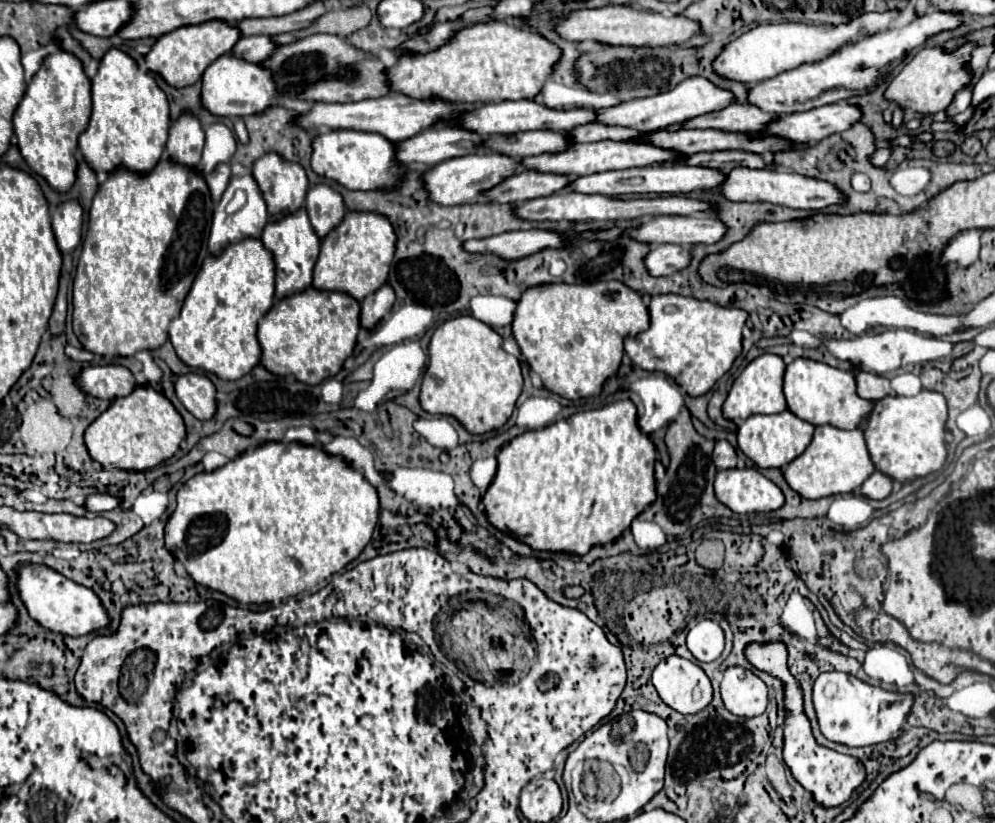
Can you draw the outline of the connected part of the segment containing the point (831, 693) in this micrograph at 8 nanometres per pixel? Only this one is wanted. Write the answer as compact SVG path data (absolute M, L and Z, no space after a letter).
M831 671L817 677L813 687L813 703L817 709L819 727L829 741L843 743L847 747L867 747L875 743L895 741L903 733L903 727L907 725L907 717L915 703L915 695L885 691L881 687L859 681L849 673Z

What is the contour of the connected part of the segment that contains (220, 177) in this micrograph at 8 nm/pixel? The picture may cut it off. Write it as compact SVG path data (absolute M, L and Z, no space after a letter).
M221 163L221 165L217 165L211 173L205 175L205 181L207 181L209 189L211 189L211 197L213 197L215 203L221 199L221 193L227 189L229 177L231 177L231 167L229 167L229 163Z

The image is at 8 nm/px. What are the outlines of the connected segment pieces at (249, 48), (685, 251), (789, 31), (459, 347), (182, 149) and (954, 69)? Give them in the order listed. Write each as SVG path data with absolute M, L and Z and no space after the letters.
M261 35L241 37L241 41L233 47L233 55L245 57L245 61L263 63L265 59L269 59L275 53L277 47L279 45L273 41L273 37L261 37Z
M661 243L651 249L651 253L645 259L645 265L647 265L649 273L659 277L659 275L671 275L675 271L689 267L691 259L693 259L693 255L691 255L689 247Z
M897 11L887 13L867 13L857 17L857 21L849 21L849 25L805 25L805 23L777 23L777 25L757 25L749 33L737 37L731 41L723 53L715 59L713 67L721 77L743 81L743 83L761 83L765 79L771 79L783 71L795 69L797 65L819 61L821 57L827 57L829 51L853 41L859 37L861 31L873 35L877 31L885 31L893 19L897 19Z
M459 315L435 329L429 341L429 365L423 375L421 385L421 407L427 413L439 413L439 415L451 415L461 421L461 425L469 433L487 433L493 429L499 429L507 423L511 417L517 397L523 389L523 377L521 377L521 365L517 357L507 353L503 349L503 337L489 327L487 323L475 319L473 315Z
M183 111L181 117L169 129L167 139L169 157L177 157L177 161L185 161L185 165L197 167L197 163L201 161L203 143L205 131L201 121L189 111Z
M973 41L963 43L955 51L945 51L943 47L923 47L909 65L891 81L885 97L889 101L895 101L903 109L913 109L919 113L937 113L951 105L955 95L969 87L973 81L973 69L971 69L971 51L977 45Z

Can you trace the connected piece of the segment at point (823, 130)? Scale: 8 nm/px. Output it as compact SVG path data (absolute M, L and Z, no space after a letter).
M839 101L837 105L823 105L805 113L781 117L781 125L765 129L767 135L779 135L797 143L817 143L833 133L845 131L863 119L859 105Z

